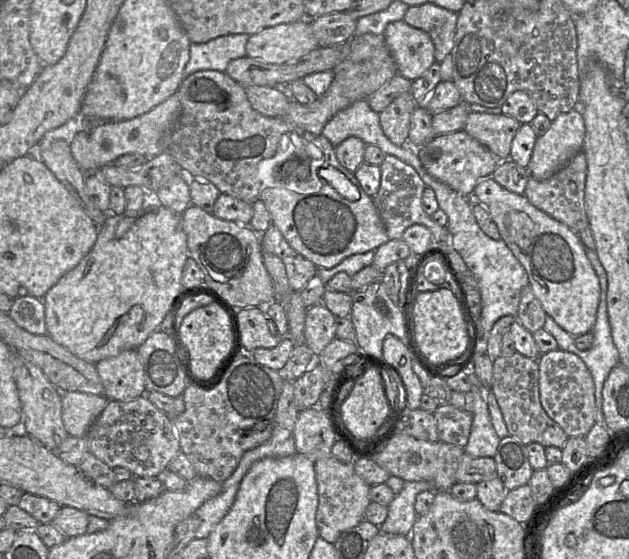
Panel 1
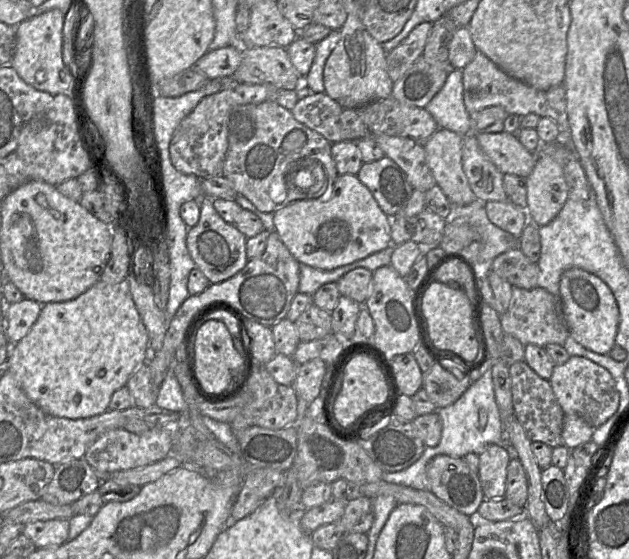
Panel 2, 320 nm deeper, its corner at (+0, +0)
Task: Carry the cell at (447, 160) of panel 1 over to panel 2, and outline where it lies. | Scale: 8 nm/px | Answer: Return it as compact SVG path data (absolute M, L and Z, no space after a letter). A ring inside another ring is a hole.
M485 131L475 133L479 147L499 172L525 178L530 175L537 160L537 153L528 151L518 140L517 134L505 131L499 133L487 133Z

